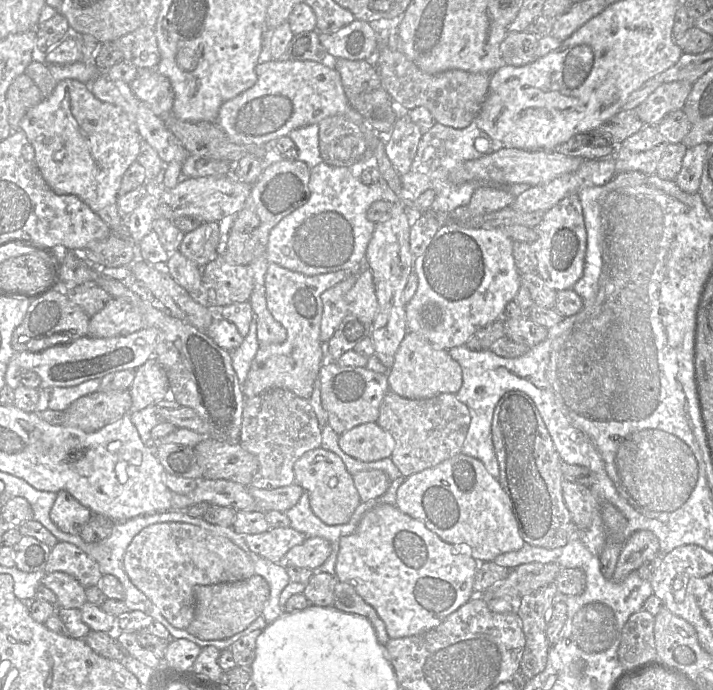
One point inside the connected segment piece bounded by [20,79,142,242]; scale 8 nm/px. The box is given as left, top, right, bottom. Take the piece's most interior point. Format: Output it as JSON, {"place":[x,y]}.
{"place":[83,146]}

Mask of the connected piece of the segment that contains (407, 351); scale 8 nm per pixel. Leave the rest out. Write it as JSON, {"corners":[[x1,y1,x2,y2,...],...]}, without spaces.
{"corners":[[407,332,395,354,393,366,388,370,387,380,390,391,401,397,428,399,445,393,456,394,462,385,462,370,460,365,450,357,447,350,436,349,420,336]]}

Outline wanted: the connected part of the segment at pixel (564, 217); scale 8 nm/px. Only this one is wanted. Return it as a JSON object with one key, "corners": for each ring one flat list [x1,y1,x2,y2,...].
{"corners":[[578,195,565,197,545,211,534,229,538,237,530,246,537,261,536,273,554,291,572,289,583,275,586,253,586,231]]}

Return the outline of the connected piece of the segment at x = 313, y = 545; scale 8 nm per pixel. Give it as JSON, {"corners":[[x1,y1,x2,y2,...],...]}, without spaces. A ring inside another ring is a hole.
{"corners":[[312,537,297,546,292,547,285,555,285,566,297,566,318,571,318,568,331,554,331,544,324,538]]}

